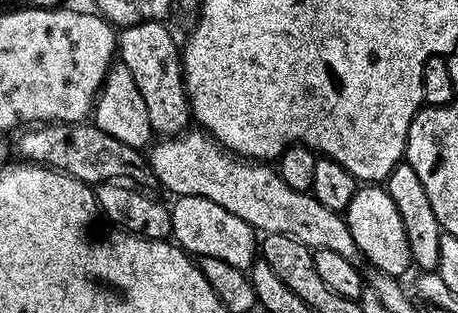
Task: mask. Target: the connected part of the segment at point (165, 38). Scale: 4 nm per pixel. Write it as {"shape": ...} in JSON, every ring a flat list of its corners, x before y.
{"shape":[[153,20,144,21,129,27,122,27,117,38,117,56,119,63,127,66,143,102,147,105,147,115,151,121,154,133,161,138,172,138,181,135,191,124,191,113,189,110,189,95,185,89,185,75,181,72,181,48,179,40,169,33,168,23]]}

